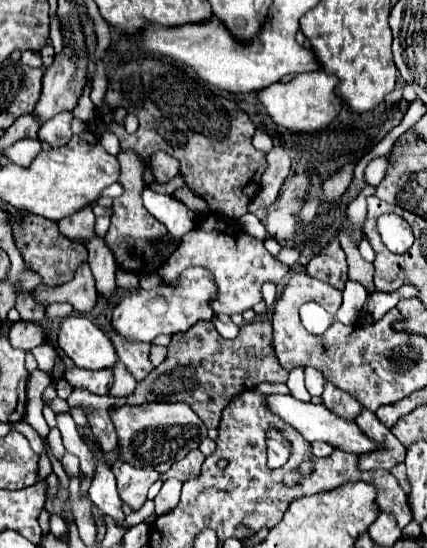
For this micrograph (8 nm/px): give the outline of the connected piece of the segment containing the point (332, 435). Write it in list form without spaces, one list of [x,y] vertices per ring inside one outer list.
[[[268,394],[264,396],[264,404],[266,408],[282,418],[286,424],[290,424],[294,430],[298,430],[308,442],[314,442],[314,440],[322,440],[342,452],[352,452],[352,454],[364,454],[364,452],[370,452],[370,450],[376,450],[376,444],[374,442],[368,442],[368,438],[362,434],[362,430],[358,430],[356,422],[346,422],[342,418],[338,418],[336,414],[332,414],[330,410],[326,410],[322,404],[312,404],[312,402],[302,402],[294,396],[280,396],[280,394]]]

